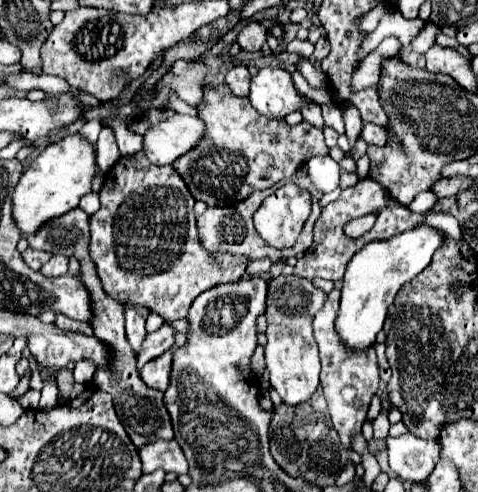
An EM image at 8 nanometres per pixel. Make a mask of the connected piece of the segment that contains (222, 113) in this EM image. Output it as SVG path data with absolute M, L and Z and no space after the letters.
M229 86L219 88L205 88L205 104L199 104L197 108L199 118L207 124L207 134L193 152L187 152L185 156L177 158L177 172L189 186L195 200L207 202L207 206L229 206L245 200L255 190L265 190L277 184L279 180L295 176L299 166L303 166L311 156L325 156L329 154L329 148L323 140L323 132L309 122L301 122L297 126L289 126L283 118L267 118L259 114L247 98L237 98Z

